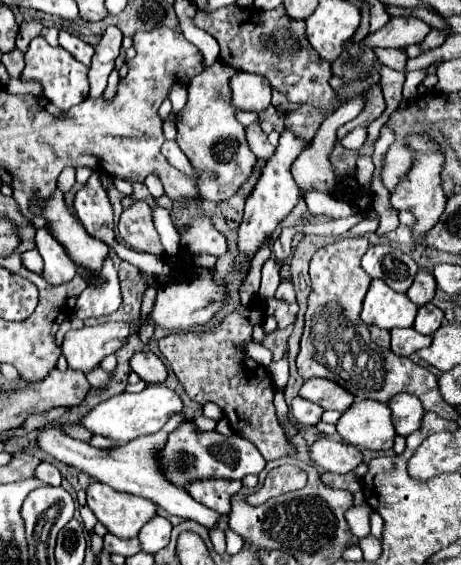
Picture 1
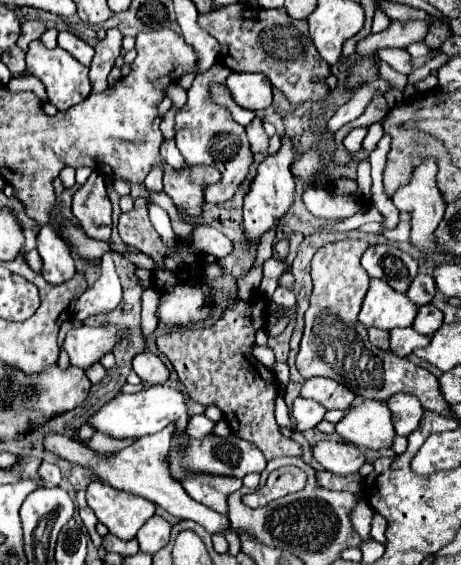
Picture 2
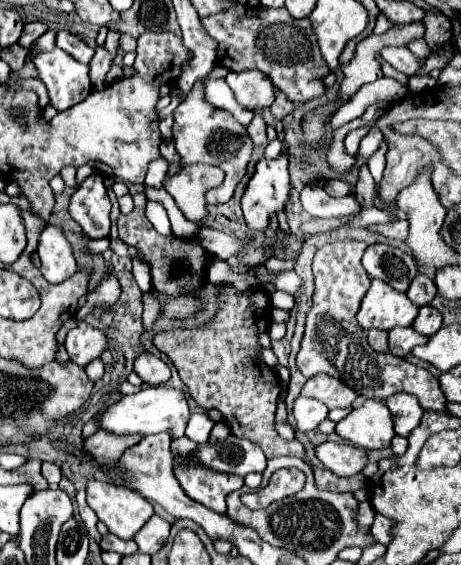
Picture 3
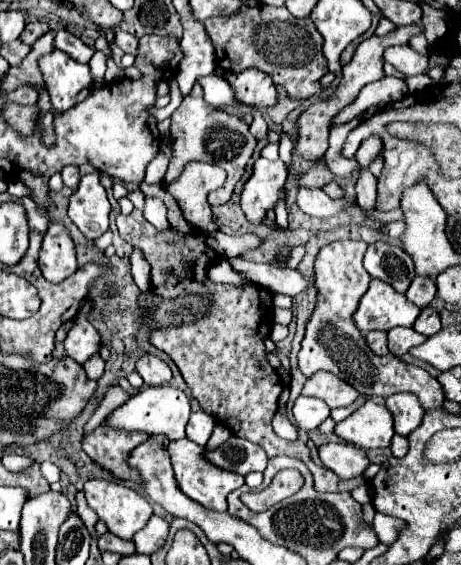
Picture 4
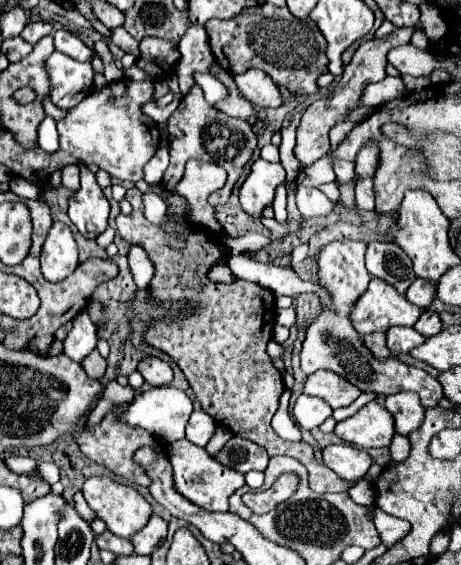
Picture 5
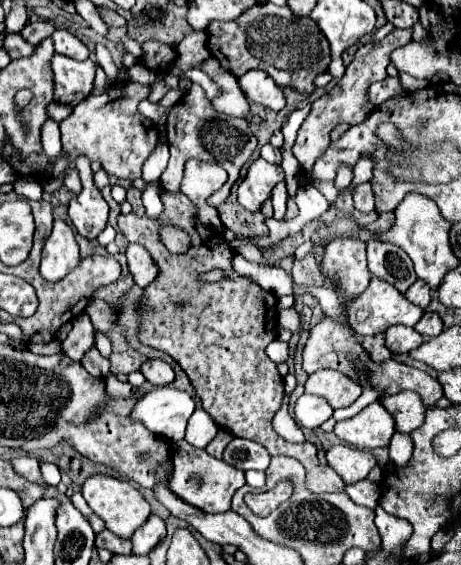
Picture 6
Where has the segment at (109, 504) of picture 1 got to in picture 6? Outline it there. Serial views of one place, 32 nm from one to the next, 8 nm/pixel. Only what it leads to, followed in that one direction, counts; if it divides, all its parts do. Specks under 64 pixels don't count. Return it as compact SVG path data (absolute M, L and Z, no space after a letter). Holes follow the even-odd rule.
M108 474L90 476L82 486L82 496L88 502L88 506L94 510L94 514L98 514L106 522L106 528L116 536L130 538L134 530L140 528L140 524L144 524L150 516L150 504L142 498L142 494L132 484Z

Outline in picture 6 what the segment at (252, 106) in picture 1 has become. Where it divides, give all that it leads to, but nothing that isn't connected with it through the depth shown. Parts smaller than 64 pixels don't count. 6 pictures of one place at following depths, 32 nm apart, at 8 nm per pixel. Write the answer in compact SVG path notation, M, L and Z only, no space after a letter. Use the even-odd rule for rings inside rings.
M250 70L238 78L238 84L250 102L262 104L264 108L270 108L274 112L278 112L286 106L282 88L266 72Z

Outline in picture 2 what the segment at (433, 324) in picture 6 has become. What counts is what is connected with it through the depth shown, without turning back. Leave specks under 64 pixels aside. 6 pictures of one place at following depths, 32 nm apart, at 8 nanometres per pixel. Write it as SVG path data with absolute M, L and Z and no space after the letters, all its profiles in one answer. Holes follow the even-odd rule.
M428 304L428 306L420 306L418 308L418 316L412 324L412 328L418 332L418 334L424 334L424 336L432 336L440 326L442 326L442 312Z

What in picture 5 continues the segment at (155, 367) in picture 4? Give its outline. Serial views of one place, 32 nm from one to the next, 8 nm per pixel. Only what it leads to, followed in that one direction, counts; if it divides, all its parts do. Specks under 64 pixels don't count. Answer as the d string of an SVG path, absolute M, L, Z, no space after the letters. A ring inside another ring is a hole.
M144 358L138 364L138 372L144 376L144 380L152 386L164 386L170 384L172 380L172 368L168 366L168 362L160 360L160 358Z

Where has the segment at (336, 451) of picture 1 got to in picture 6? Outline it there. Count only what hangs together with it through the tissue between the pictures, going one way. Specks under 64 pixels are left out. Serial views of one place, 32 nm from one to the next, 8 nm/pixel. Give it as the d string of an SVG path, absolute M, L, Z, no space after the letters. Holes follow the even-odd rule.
M332 446L326 450L328 464L340 474L346 484L356 484L368 476L368 472L378 464L376 458L352 446Z

